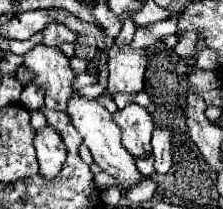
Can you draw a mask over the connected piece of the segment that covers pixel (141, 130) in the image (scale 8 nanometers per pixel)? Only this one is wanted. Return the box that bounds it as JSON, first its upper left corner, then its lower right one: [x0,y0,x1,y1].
[113,103,155,157]

